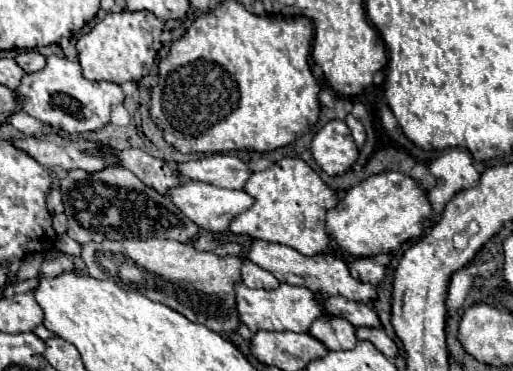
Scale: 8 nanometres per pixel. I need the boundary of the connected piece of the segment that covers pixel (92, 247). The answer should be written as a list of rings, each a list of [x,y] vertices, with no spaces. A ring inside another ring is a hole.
[[[122,239],[122,241],[102,241],[102,243],[84,243],[82,261],[86,263],[88,275],[96,279],[110,279],[126,289],[138,289],[152,297],[152,301],[164,301],[172,305],[178,313],[184,313],[190,321],[200,321],[216,333],[236,331],[240,325],[234,301],[234,281],[240,281],[242,257],[220,257],[210,251],[196,251],[190,243],[178,243],[168,239]],[[124,263],[134,263],[142,273],[140,281],[122,277],[120,267]]]

